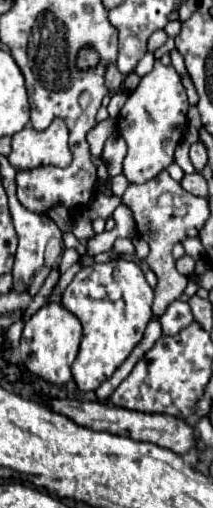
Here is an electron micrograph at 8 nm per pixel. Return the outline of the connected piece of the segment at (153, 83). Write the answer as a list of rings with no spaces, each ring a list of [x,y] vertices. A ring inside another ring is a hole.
[[[156,61],[154,69],[146,73],[140,85],[128,95],[116,119],[118,133],[128,147],[128,153],[122,161],[122,175],[128,179],[128,183],[146,183],[174,161],[174,149],[186,133],[186,113],[188,97],[178,73],[172,65],[166,67]]]

